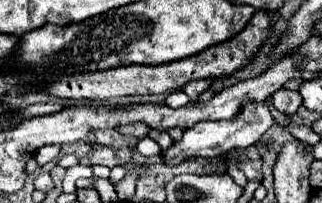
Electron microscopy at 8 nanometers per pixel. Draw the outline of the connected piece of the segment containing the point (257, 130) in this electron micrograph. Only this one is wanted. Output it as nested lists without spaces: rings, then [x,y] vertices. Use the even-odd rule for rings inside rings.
[[[248,102],[242,106],[242,110],[230,118],[230,120],[218,120],[218,122],[198,122],[196,126],[188,128],[178,142],[174,142],[168,150],[162,152],[162,160],[166,166],[176,166],[180,162],[186,162],[188,158],[218,158],[222,154],[228,154],[234,148],[248,148],[260,140],[260,136],[274,124],[274,118],[270,114],[270,108],[266,102]]]

